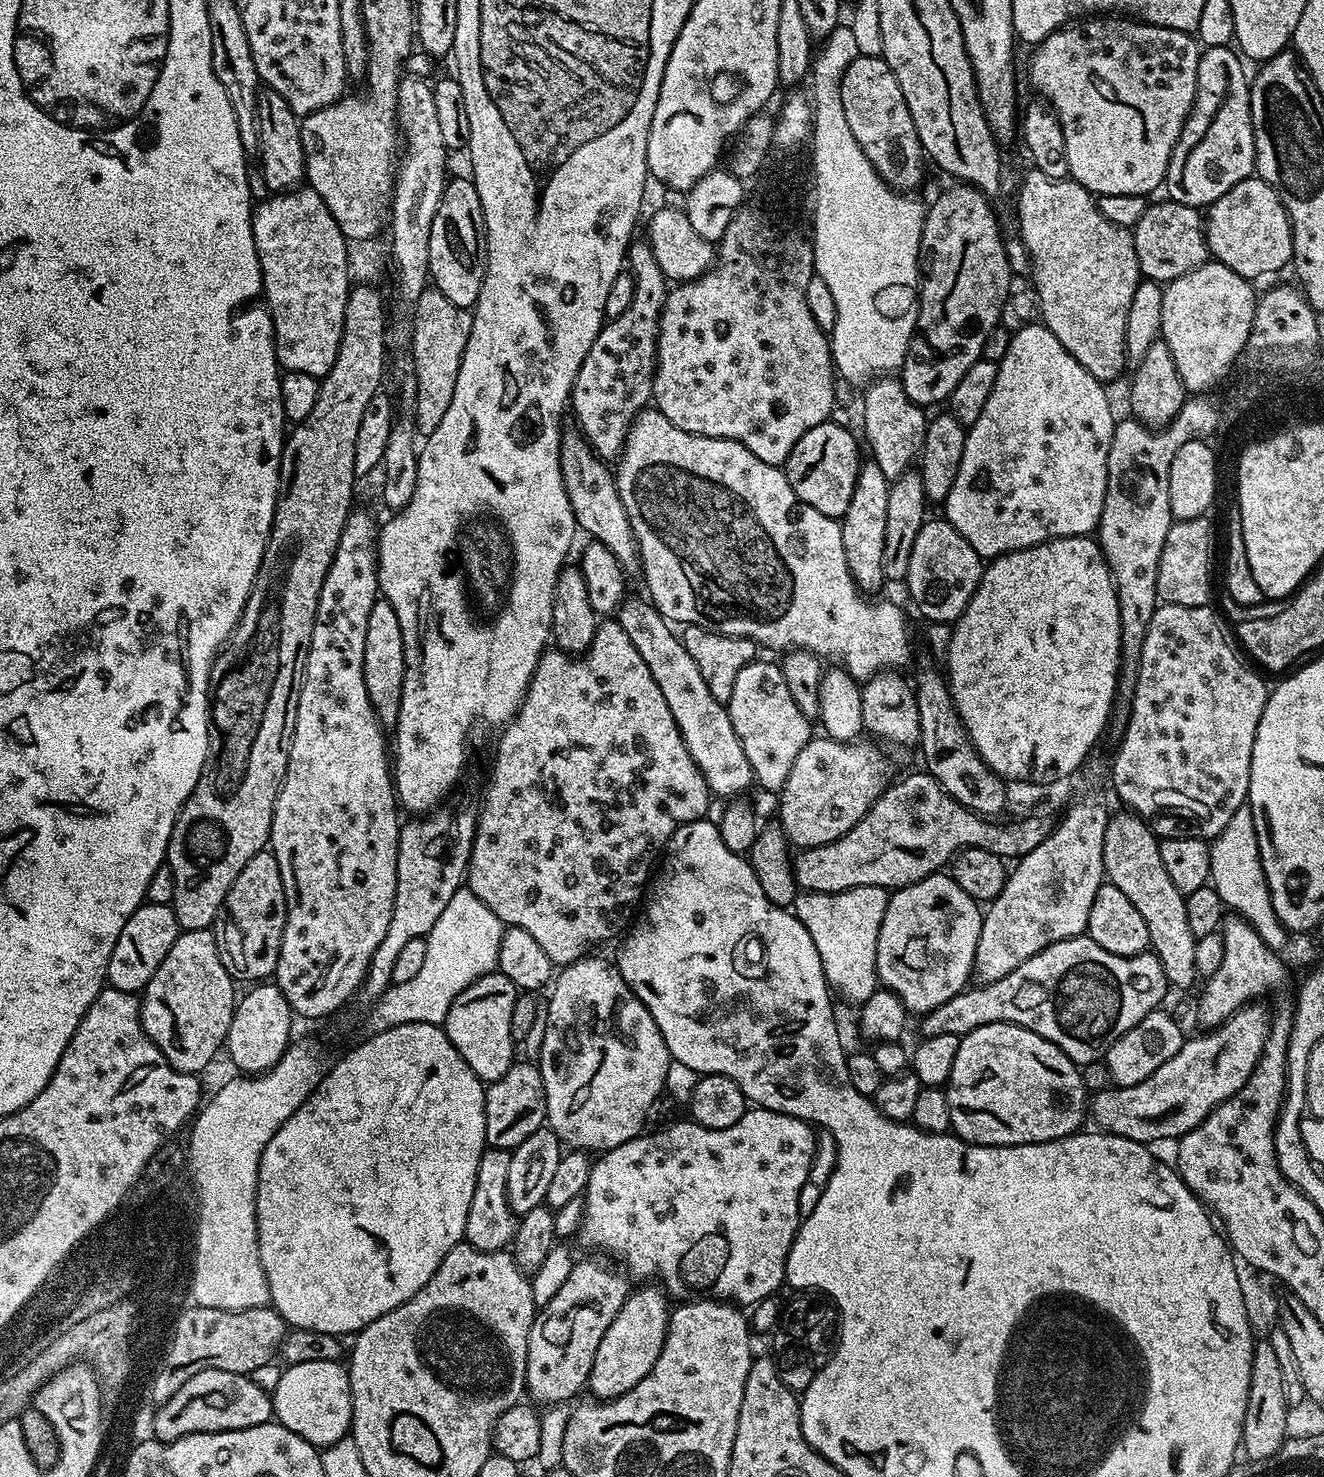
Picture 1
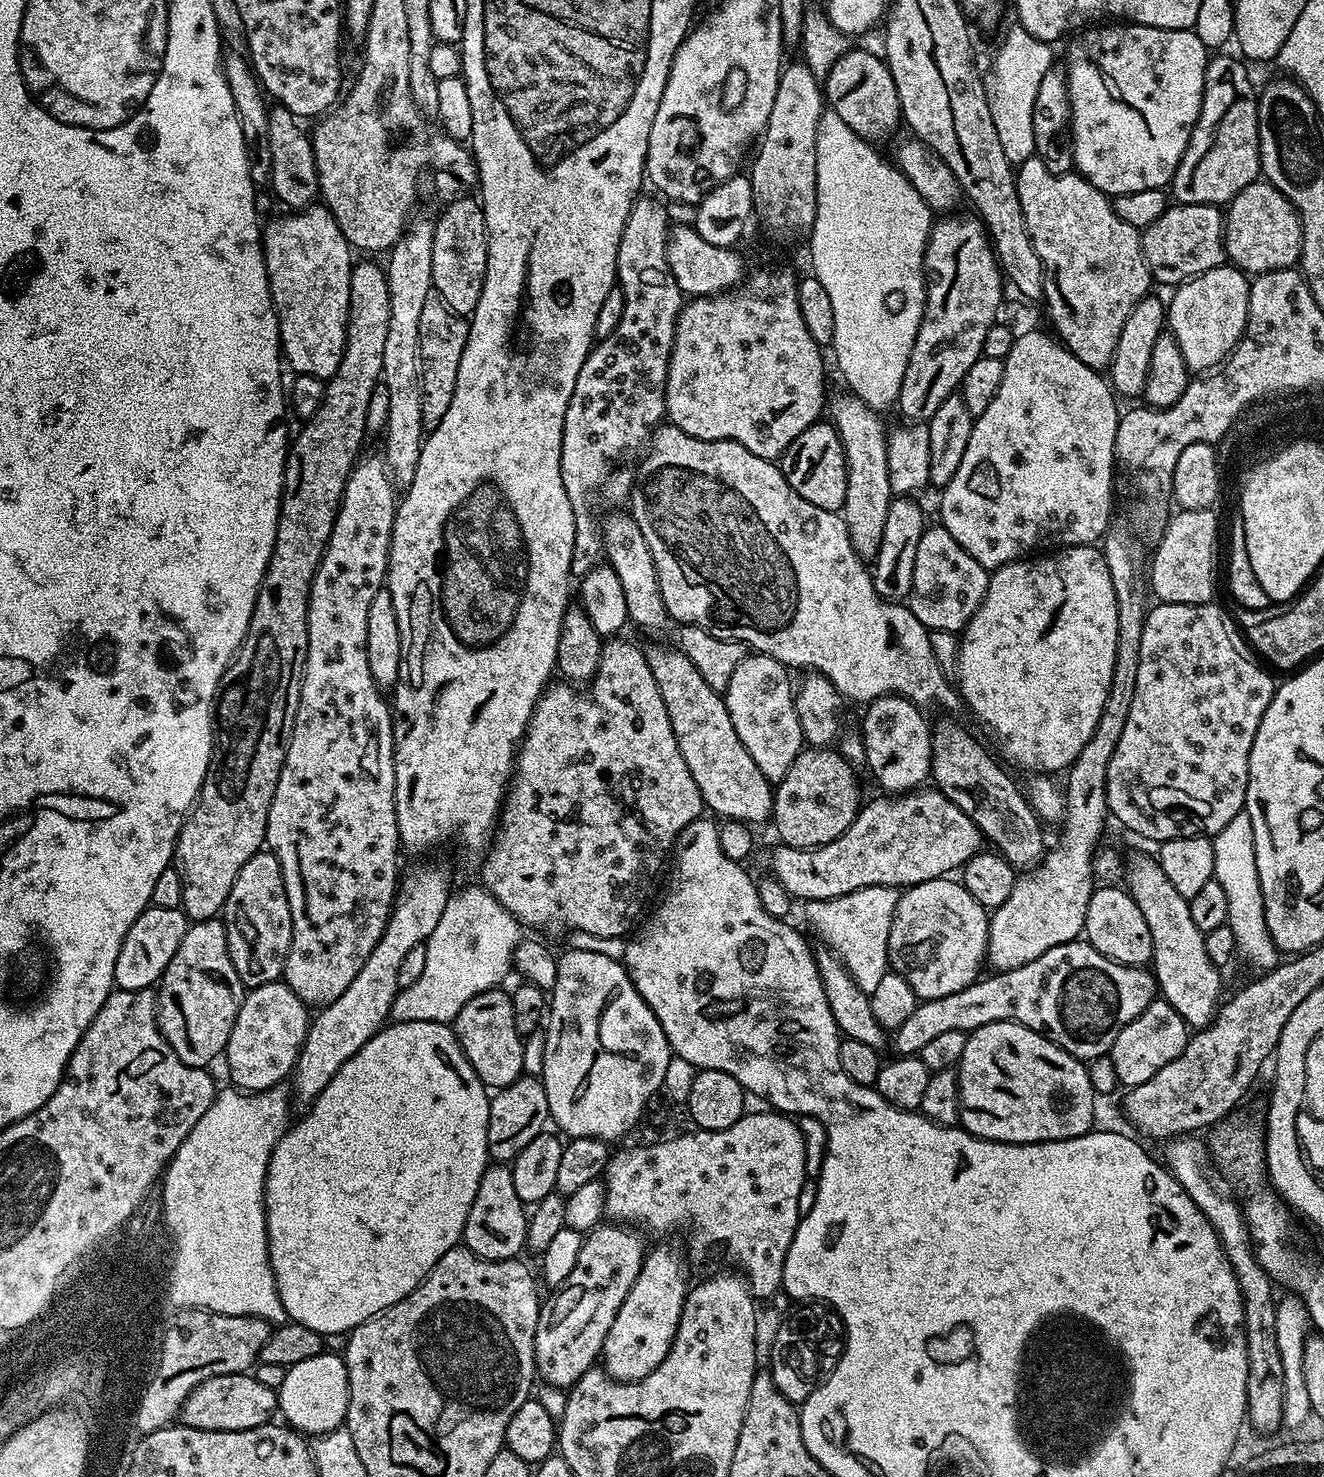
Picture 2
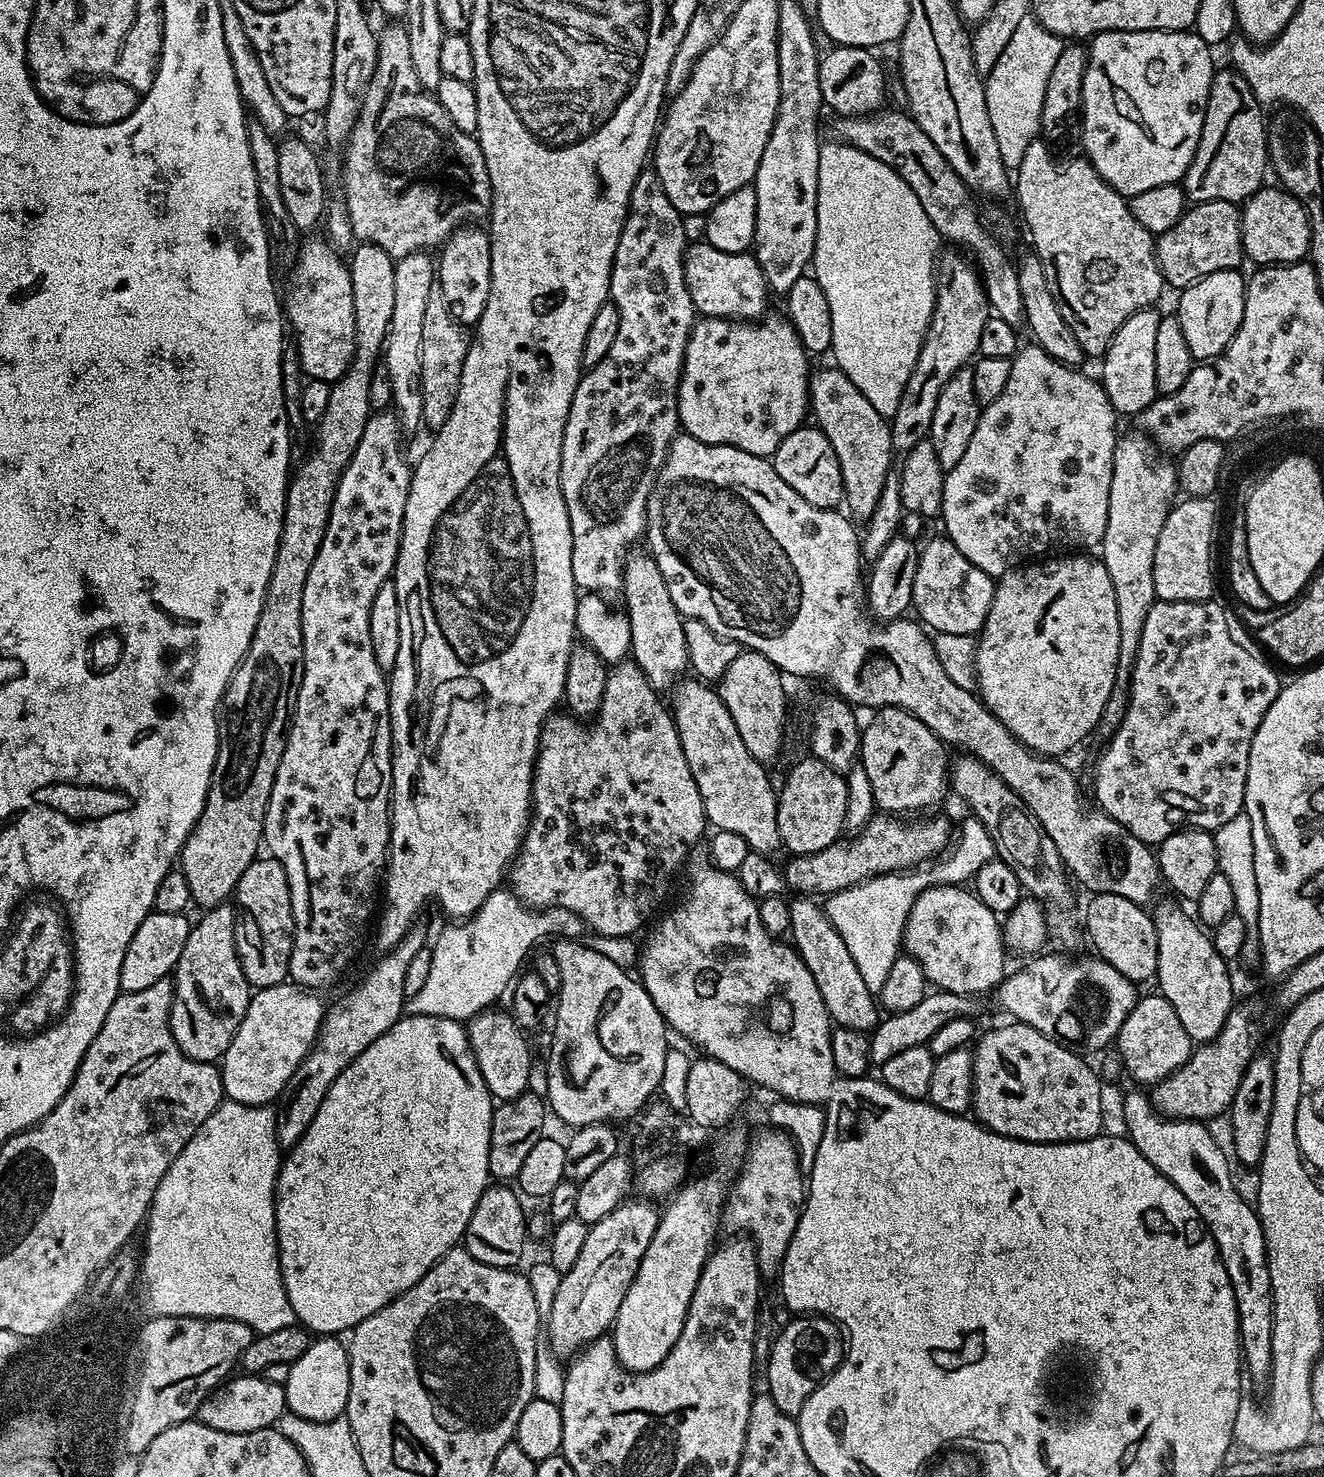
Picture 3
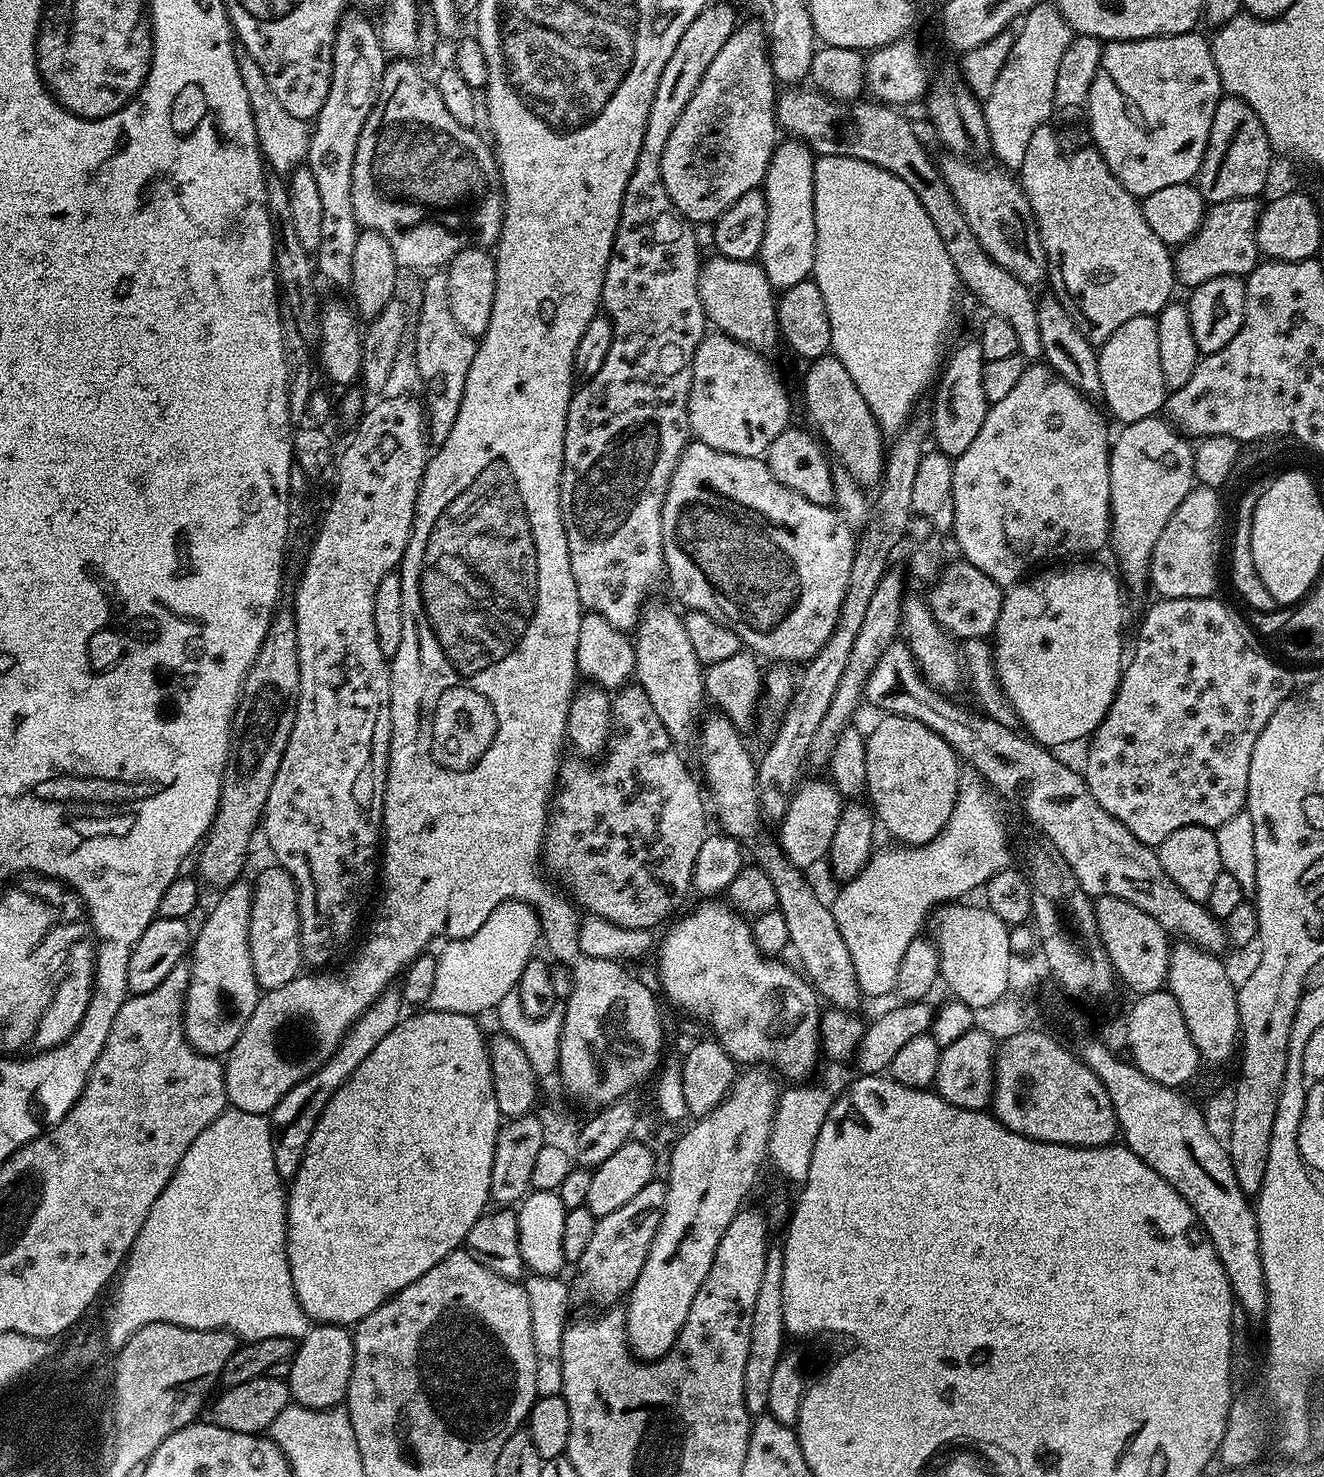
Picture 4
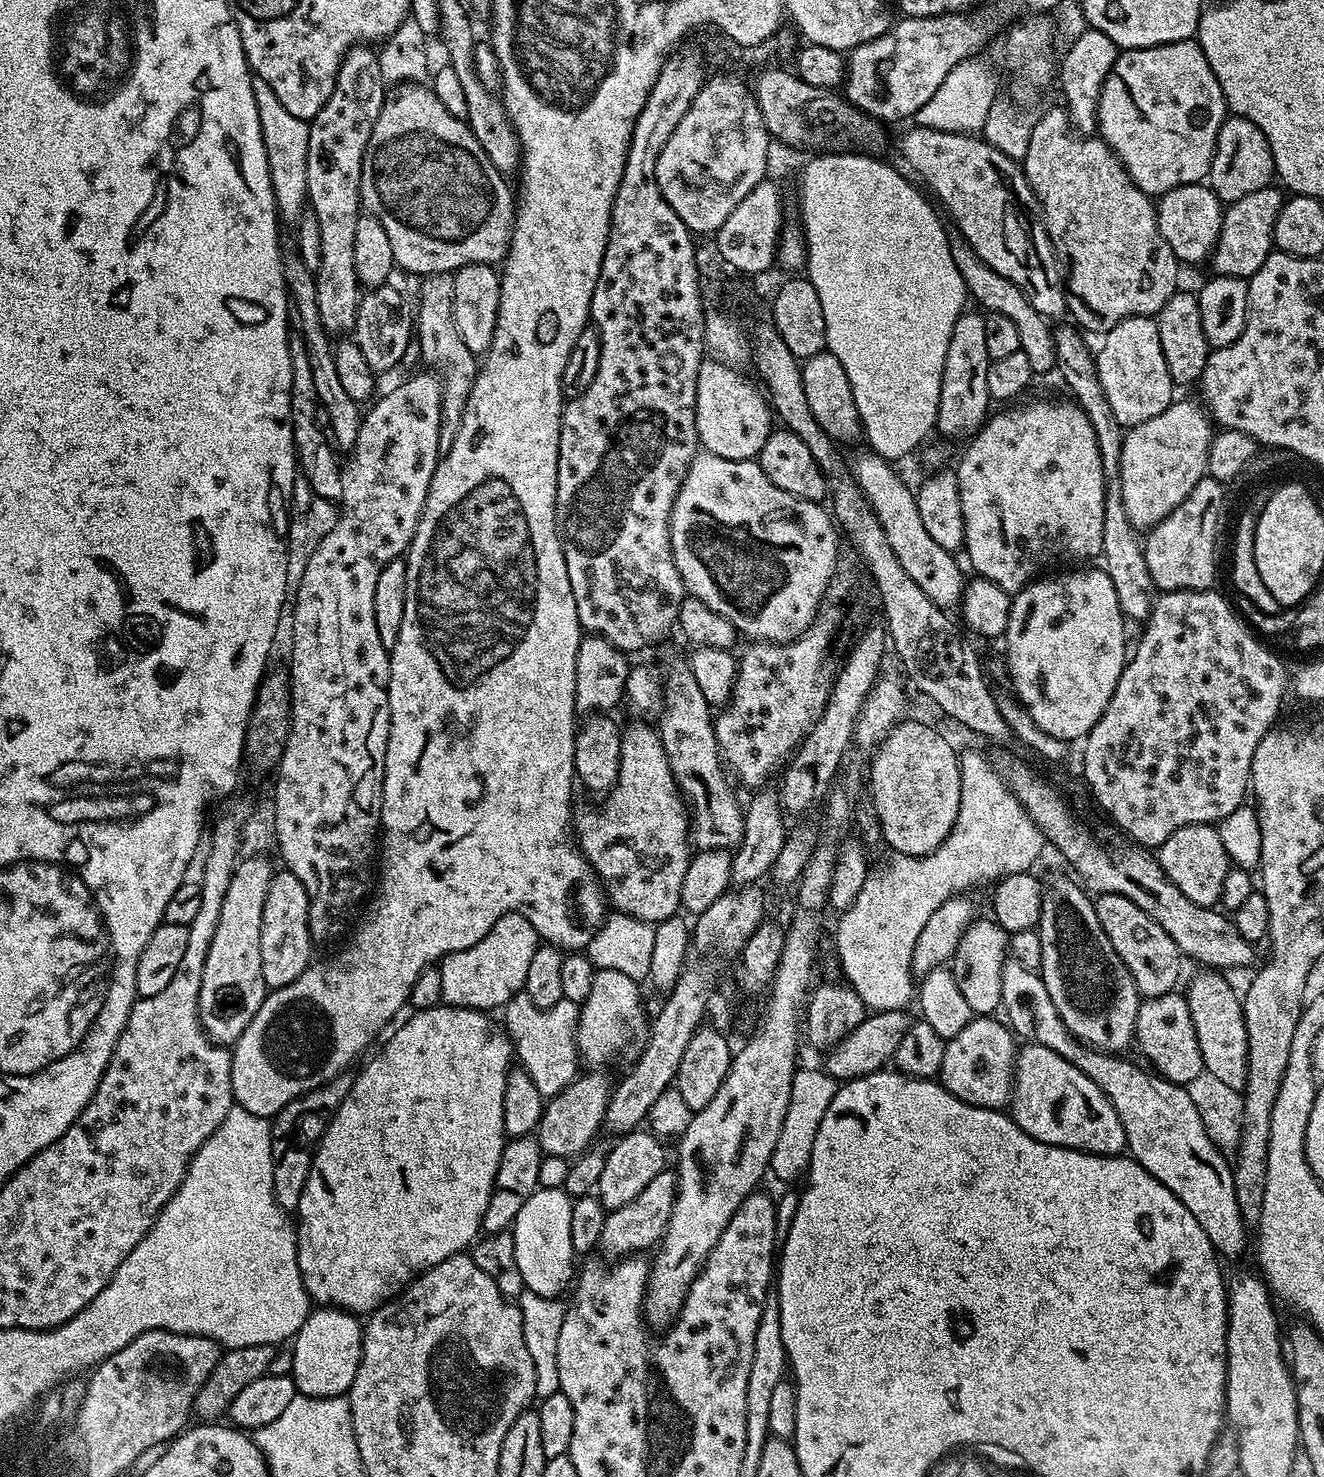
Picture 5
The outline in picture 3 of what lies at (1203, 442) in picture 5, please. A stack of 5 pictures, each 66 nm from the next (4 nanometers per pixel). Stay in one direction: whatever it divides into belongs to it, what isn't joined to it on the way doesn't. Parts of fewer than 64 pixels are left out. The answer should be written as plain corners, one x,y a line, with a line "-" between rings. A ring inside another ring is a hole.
1121,435
1116,442
1112,459
1112,477
1110,478
1110,510
1106,518
1106,534
1104,541
1098,545
1099,555
1104,561
1106,570
1110,570
1110,582
1114,582
1114,598
1118,602
1118,666
1116,681
1110,690
1110,698
1106,698
1106,706
1102,706
1102,718
1096,724
1095,735
1107,742
1122,726
1122,718
1126,716
1130,702
1130,686
1132,685
1132,667
1138,658
1138,646
1142,642
1142,630
1146,626
1146,614
1158,603
1154,590
1154,546
1158,546
1158,534
1162,534
1162,526
1168,517
1178,493
1178,468
1172,464
1167,455
1161,454
1157,445
1143,435

